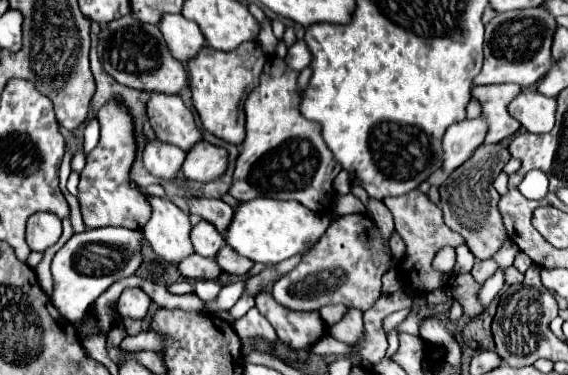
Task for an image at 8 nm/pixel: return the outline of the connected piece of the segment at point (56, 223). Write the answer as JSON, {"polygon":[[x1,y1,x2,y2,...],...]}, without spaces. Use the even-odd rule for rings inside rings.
{"polygon":[[37,212,27,220,27,244,35,252,43,252,61,238,61,218,53,212]]}

